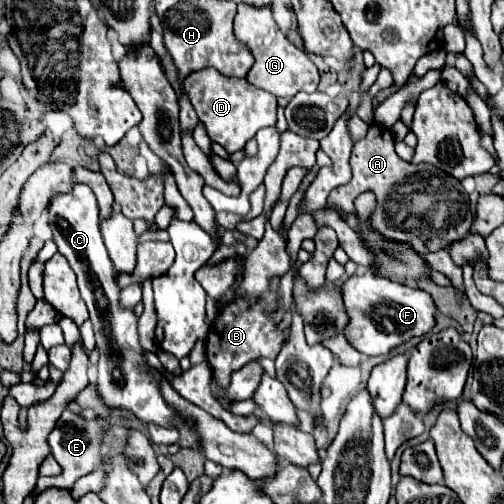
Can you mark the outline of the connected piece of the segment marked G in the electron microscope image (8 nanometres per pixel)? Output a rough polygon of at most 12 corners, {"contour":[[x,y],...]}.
{"contour":[[238,5],[252,85],[276,97],[316,91],[320,73],[270,7]]}

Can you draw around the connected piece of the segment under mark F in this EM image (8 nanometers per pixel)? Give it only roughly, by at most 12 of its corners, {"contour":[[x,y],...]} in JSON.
{"contour":[[372,271],[348,277],[346,337],[388,355],[436,325],[432,295]]}

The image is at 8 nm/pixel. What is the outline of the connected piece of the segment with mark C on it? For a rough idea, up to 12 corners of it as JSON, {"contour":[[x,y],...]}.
{"contour":[[74,183],[48,223],[78,277],[94,323],[98,391],[144,423],[198,435],[142,373],[132,309],[116,271],[92,191]]}

